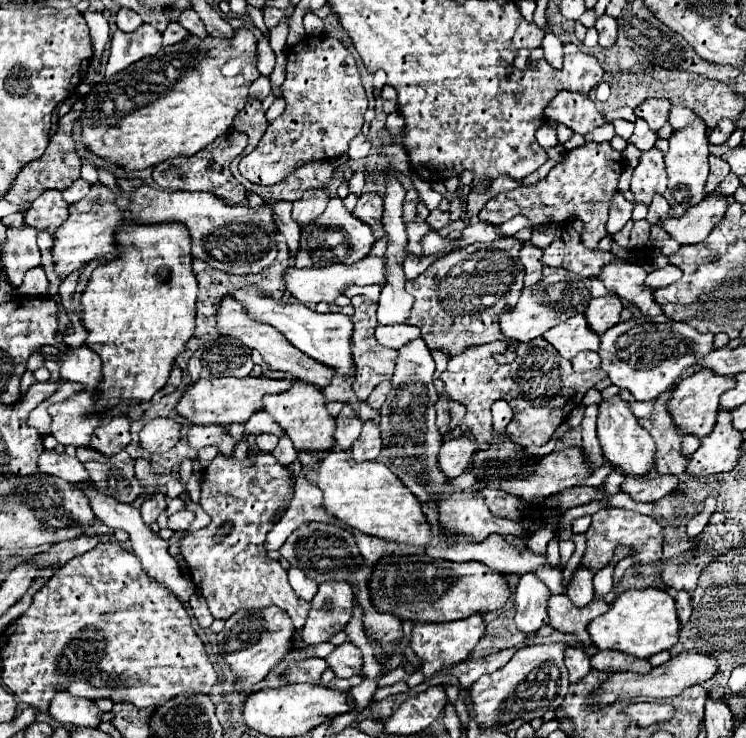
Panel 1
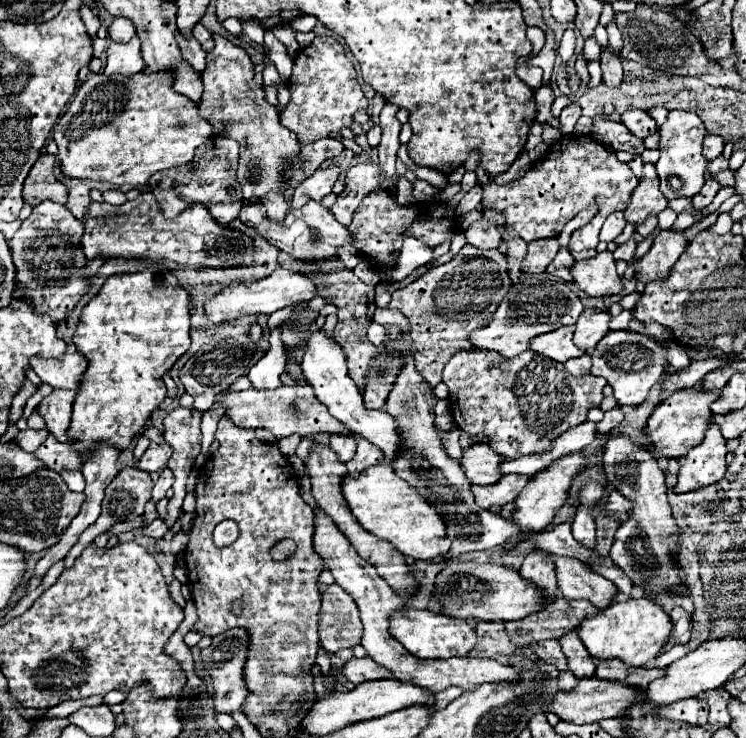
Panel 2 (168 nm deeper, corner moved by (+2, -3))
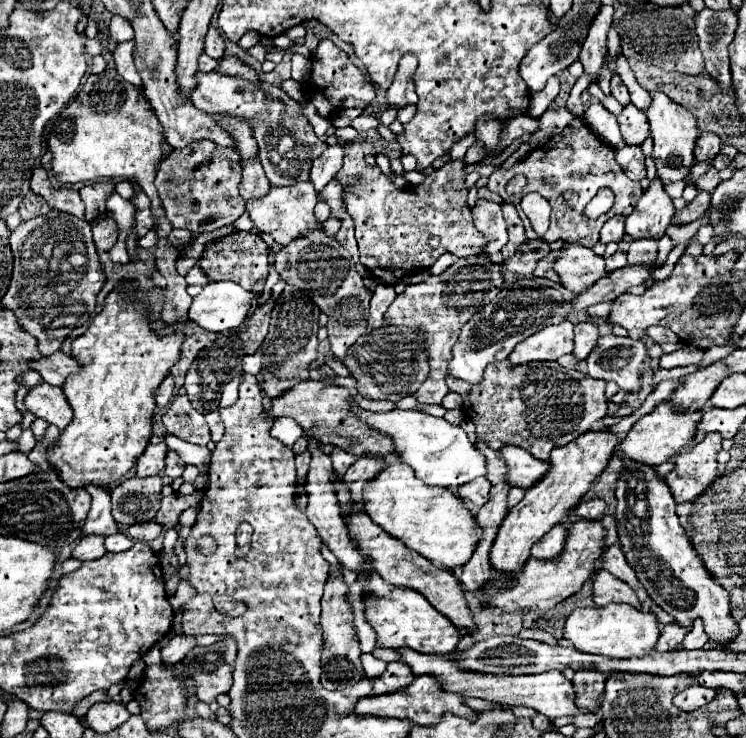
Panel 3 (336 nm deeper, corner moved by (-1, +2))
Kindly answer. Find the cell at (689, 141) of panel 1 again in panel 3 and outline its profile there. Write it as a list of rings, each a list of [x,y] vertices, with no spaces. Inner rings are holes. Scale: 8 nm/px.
[[[664,92],[652,94],[652,104],[646,110],[646,116],[648,116],[650,132],[652,132],[650,136],[654,140],[652,158],[654,158],[658,176],[664,182],[684,180],[690,174],[690,168],[694,164],[694,146],[696,146],[696,140],[700,136],[700,128],[696,124],[696,118],[692,116],[692,112],[688,112],[686,108],[682,108],[680,104],[670,100]]]

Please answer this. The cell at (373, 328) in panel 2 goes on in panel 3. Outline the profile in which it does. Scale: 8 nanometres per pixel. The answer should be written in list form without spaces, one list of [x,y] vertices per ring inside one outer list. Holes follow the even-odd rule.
[[[378,284],[370,301],[370,316],[368,316],[368,328],[378,330],[382,326],[382,318],[390,302],[396,298],[394,286],[389,284]]]

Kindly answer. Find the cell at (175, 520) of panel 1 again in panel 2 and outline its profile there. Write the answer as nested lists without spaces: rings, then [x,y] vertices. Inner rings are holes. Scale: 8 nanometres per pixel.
[[[157,517],[153,523],[149,523],[149,525],[145,525],[145,527],[143,527],[141,535],[145,535],[145,537],[153,537],[153,539],[163,539],[167,531],[169,531],[169,529],[167,529],[165,521]]]

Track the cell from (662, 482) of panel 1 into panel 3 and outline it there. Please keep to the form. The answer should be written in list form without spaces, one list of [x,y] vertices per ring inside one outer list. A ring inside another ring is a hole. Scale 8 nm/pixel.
[[[592,498],[588,502],[584,500],[576,506],[576,514],[586,520],[600,520],[606,514],[606,502],[602,498]]]

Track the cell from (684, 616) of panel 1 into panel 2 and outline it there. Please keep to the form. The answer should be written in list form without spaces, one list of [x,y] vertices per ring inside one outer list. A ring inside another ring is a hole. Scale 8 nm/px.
[[[675,607],[669,613],[669,617],[671,617],[671,623],[673,623],[673,629],[671,629],[671,637],[669,637],[665,651],[671,649],[673,645],[679,645],[679,643],[685,645],[691,637],[691,617],[687,615],[687,611],[683,607]]]

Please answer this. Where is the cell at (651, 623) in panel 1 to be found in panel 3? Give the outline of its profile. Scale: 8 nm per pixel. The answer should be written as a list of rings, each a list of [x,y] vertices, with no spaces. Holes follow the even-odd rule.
[[[608,604],[604,608],[576,608],[564,626],[564,638],[568,638],[576,650],[588,654],[602,654],[608,658],[632,658],[650,654],[660,638],[660,622],[654,612],[644,612],[628,604]]]

